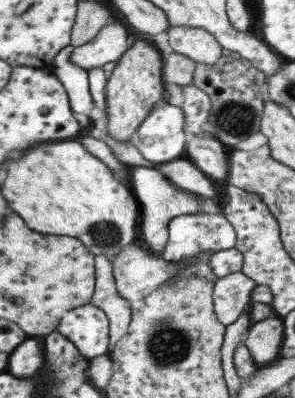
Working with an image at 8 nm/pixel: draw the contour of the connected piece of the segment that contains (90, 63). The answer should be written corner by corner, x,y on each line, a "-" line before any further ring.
112,19
93,40
76,47
71,60
86,71
118,62
130,48
129,33
123,22

